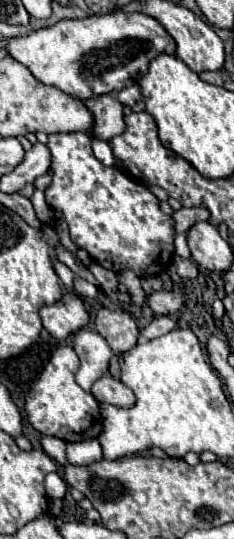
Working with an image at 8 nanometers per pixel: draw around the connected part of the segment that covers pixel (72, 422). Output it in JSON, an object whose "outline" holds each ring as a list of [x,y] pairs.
{"outline":[[[61,345],[47,367],[43,369],[41,377],[33,383],[29,393],[25,395],[25,413],[29,423],[41,433],[41,435],[53,435],[63,441],[83,441],[97,437],[99,425],[101,425],[101,413],[97,399],[83,391],[75,383],[75,371],[79,367],[79,357],[73,347]]]}

